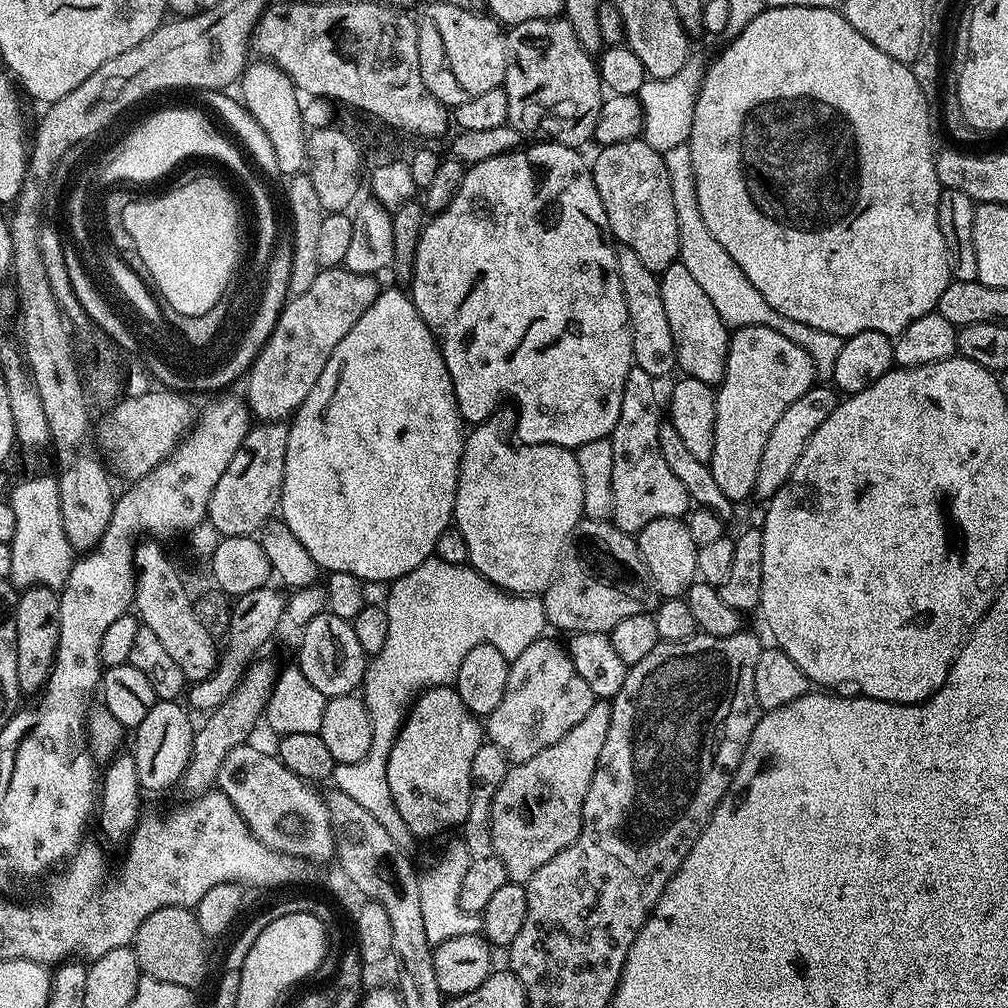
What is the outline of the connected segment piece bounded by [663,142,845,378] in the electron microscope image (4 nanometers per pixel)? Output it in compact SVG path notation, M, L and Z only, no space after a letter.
M691 143L670 149L663 153L663 158L670 178L670 190L674 194L674 210L678 214L679 263L684 264L686 270L690 270L690 274L697 280L698 286L702 286L702 291L706 293L706 298L710 298L714 310L718 310L718 318L722 318L722 322L732 330L746 326L766 326L770 330L776 330L778 334L784 334L790 342L794 342L794 346L800 346L810 356L812 365L821 377L831 377L834 362L838 362L838 350L842 350L845 337L806 326L802 322L794 322L794 318L778 314L778 310L774 310L774 306L770 306L770 302L766 302L766 298L762 298L762 294L754 290L750 278L742 274L742 266L738 266L738 262L734 262L734 258L730 258L730 254L722 250L722 242L718 242L718 238L710 234L698 206Z

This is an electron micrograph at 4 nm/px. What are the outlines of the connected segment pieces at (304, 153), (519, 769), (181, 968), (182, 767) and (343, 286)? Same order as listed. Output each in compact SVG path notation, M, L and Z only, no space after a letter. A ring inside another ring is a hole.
M267 62L256 63L260 64L249 63L238 81L239 99L254 121L262 126L266 137L270 138L280 172L288 178L299 176L305 171L308 162L308 142L298 89L292 79L276 65Z
M597 699L590 706L586 718L574 726L574 730L566 730L554 746L534 754L521 764L512 764L506 778L498 786L492 799L492 814L490 817L490 835L492 845L506 870L509 881L514 884L527 885L528 879L535 874L557 852L561 852L568 844L576 840L580 833L580 815L586 798L586 790L590 790L590 782L594 778L594 770L598 766L598 758L602 754L602 746L606 746L606 734L610 730L612 706L607 699Z
M163 908L154 910L138 926L134 941L136 961L147 979L158 982L174 982L174 986L195 989L204 980L208 968L208 952L204 949L206 937L198 926L192 908Z
M157 700L156 705L142 718L142 722L134 729L136 745L130 748L130 754L138 770L138 782L141 789L152 792L164 792L181 783L188 763L192 761L192 741L194 727L189 709L175 700Z
M345 266L339 268L325 268L317 271L312 276L310 286L305 292L297 292L285 303L277 318L277 324L273 328L264 348L257 354L247 373L248 396L246 403L251 415L256 416L260 422L280 422L291 417L299 408L300 403L310 394L312 387L318 382L318 374L326 370L326 362L330 362L330 354L334 354L334 346L354 330L354 322L370 310L370 306L380 297L382 284L375 275L366 273L354 273Z

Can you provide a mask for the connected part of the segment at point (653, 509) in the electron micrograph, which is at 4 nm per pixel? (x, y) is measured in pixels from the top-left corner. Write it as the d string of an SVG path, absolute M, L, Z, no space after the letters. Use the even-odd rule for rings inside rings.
M634 366L628 372L618 422L610 437L614 446L614 506L611 523L629 534L638 534L658 518L684 518L690 511L686 486L678 482L674 470L666 466L666 458L660 455L658 430L661 421L656 420L655 410L643 396L649 380L646 370L641 368Z

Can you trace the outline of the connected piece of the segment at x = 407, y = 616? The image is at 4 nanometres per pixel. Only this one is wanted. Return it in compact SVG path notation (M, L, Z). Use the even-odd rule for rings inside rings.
M435 558L391 581L390 588L392 597L386 601L390 634L386 646L371 657L362 681L362 699L372 723L372 745L361 764L337 764L331 783L374 814L388 832L400 834L405 826L390 794L388 755L414 697L429 688L451 685L462 658L479 644L492 644L509 662L516 660L530 642L541 639L546 621L543 599L509 594L471 566Z

